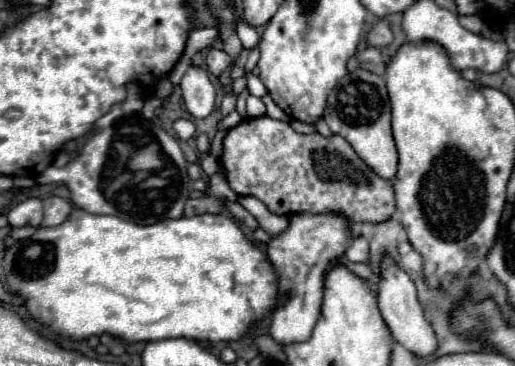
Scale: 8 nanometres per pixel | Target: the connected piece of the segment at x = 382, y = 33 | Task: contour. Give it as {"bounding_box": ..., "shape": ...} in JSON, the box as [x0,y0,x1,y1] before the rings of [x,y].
{"bounding_box":[368,21,392,47],"shape":[[[380,21],[374,25],[374,29],[368,33],[368,45],[372,47],[386,47],[392,41],[392,31],[386,21]]]}

